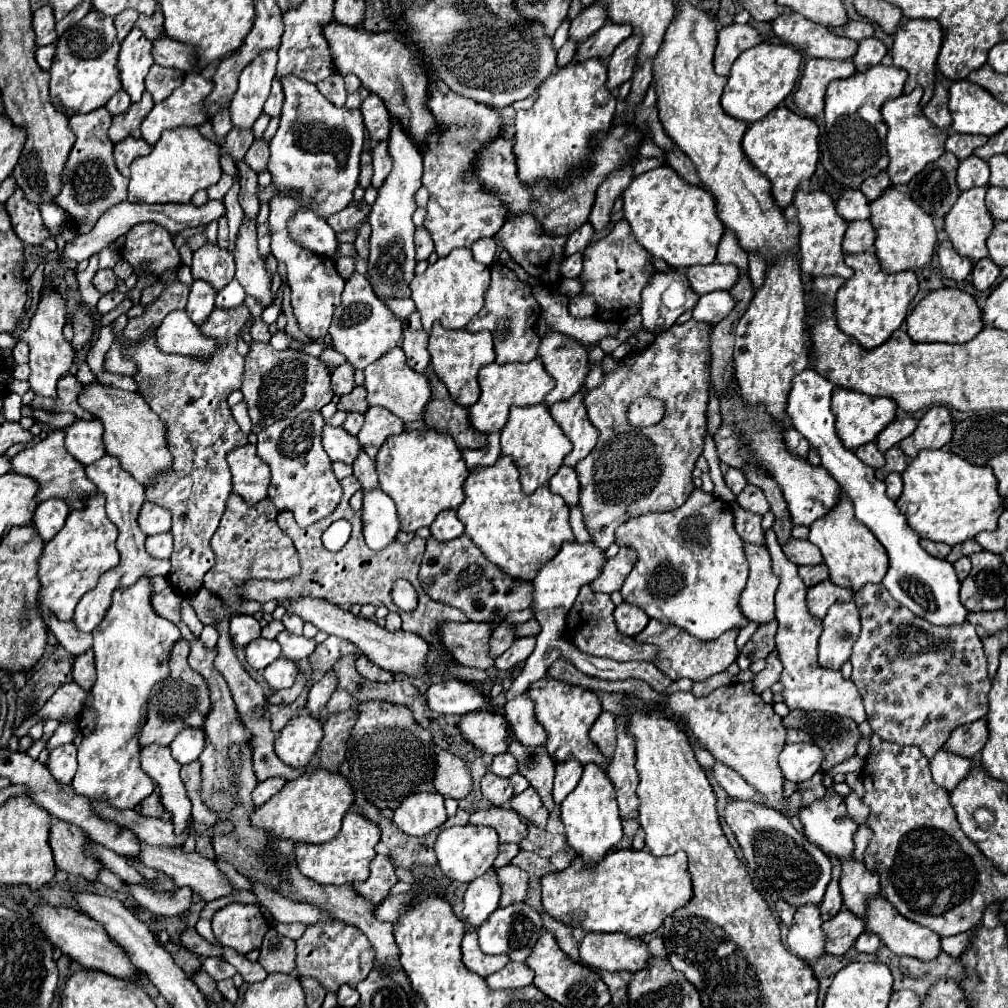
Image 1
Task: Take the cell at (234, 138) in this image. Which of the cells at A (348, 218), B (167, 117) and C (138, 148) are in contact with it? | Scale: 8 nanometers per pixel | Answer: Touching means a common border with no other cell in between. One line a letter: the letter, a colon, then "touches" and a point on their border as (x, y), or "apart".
A: apart
B: apart
C: apart

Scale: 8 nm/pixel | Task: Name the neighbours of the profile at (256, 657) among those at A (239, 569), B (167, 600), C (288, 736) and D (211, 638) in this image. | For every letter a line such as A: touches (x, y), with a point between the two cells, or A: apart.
A: apart
B: apart
C: apart
D: apart

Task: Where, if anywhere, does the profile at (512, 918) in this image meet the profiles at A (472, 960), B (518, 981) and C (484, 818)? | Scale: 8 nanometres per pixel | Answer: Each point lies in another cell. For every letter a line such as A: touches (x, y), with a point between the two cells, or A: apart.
A: touches (487, 953)
B: touches (517, 961)
C: apart

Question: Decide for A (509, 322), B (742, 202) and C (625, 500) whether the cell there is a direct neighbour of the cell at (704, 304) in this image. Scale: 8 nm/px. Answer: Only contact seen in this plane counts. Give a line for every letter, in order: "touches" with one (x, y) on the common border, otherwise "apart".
A: apart
B: apart
C: touches (702, 321)

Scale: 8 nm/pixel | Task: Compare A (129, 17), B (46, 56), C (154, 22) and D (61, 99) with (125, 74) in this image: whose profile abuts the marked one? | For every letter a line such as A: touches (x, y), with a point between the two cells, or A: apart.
A: touches (127, 33)
B: apart
C: touches (144, 33)
D: touches (115, 66)

